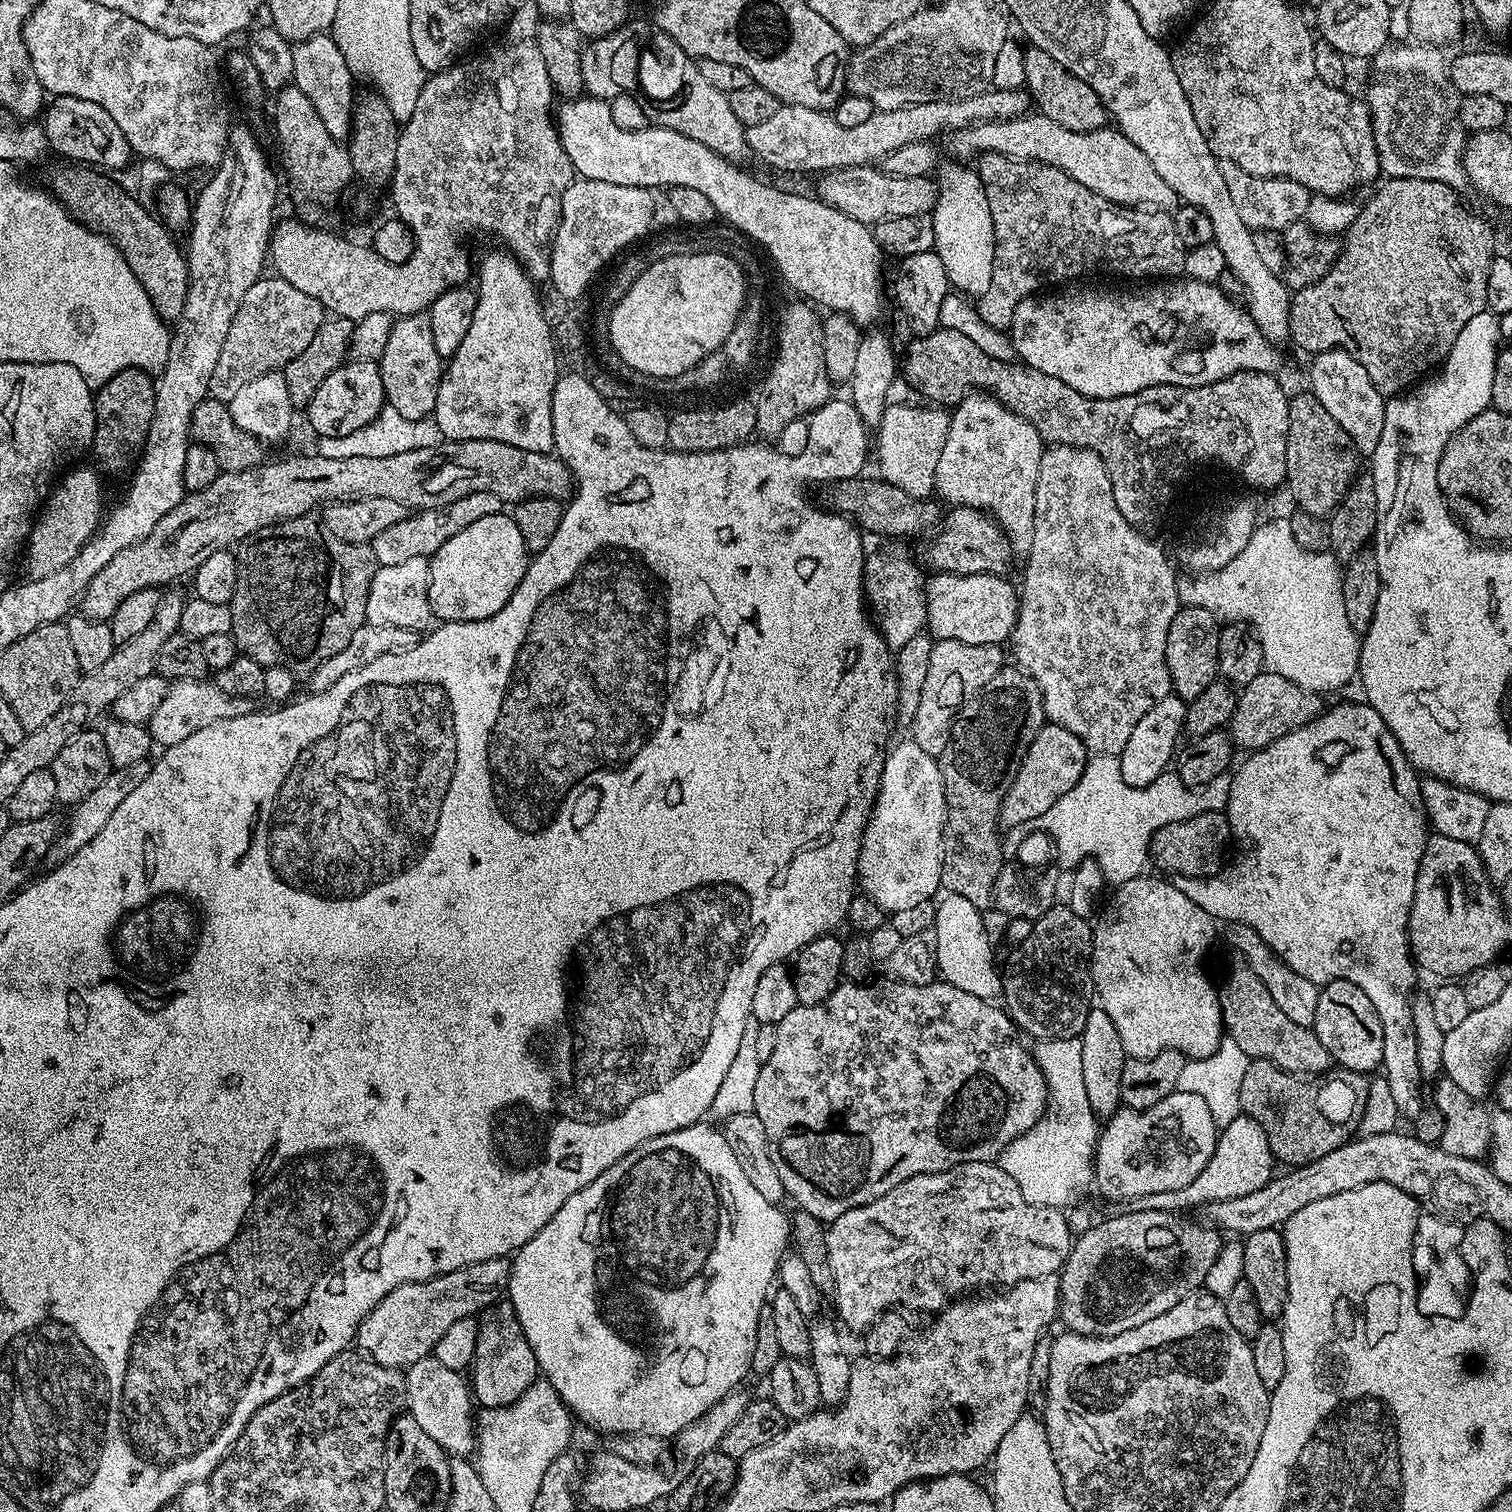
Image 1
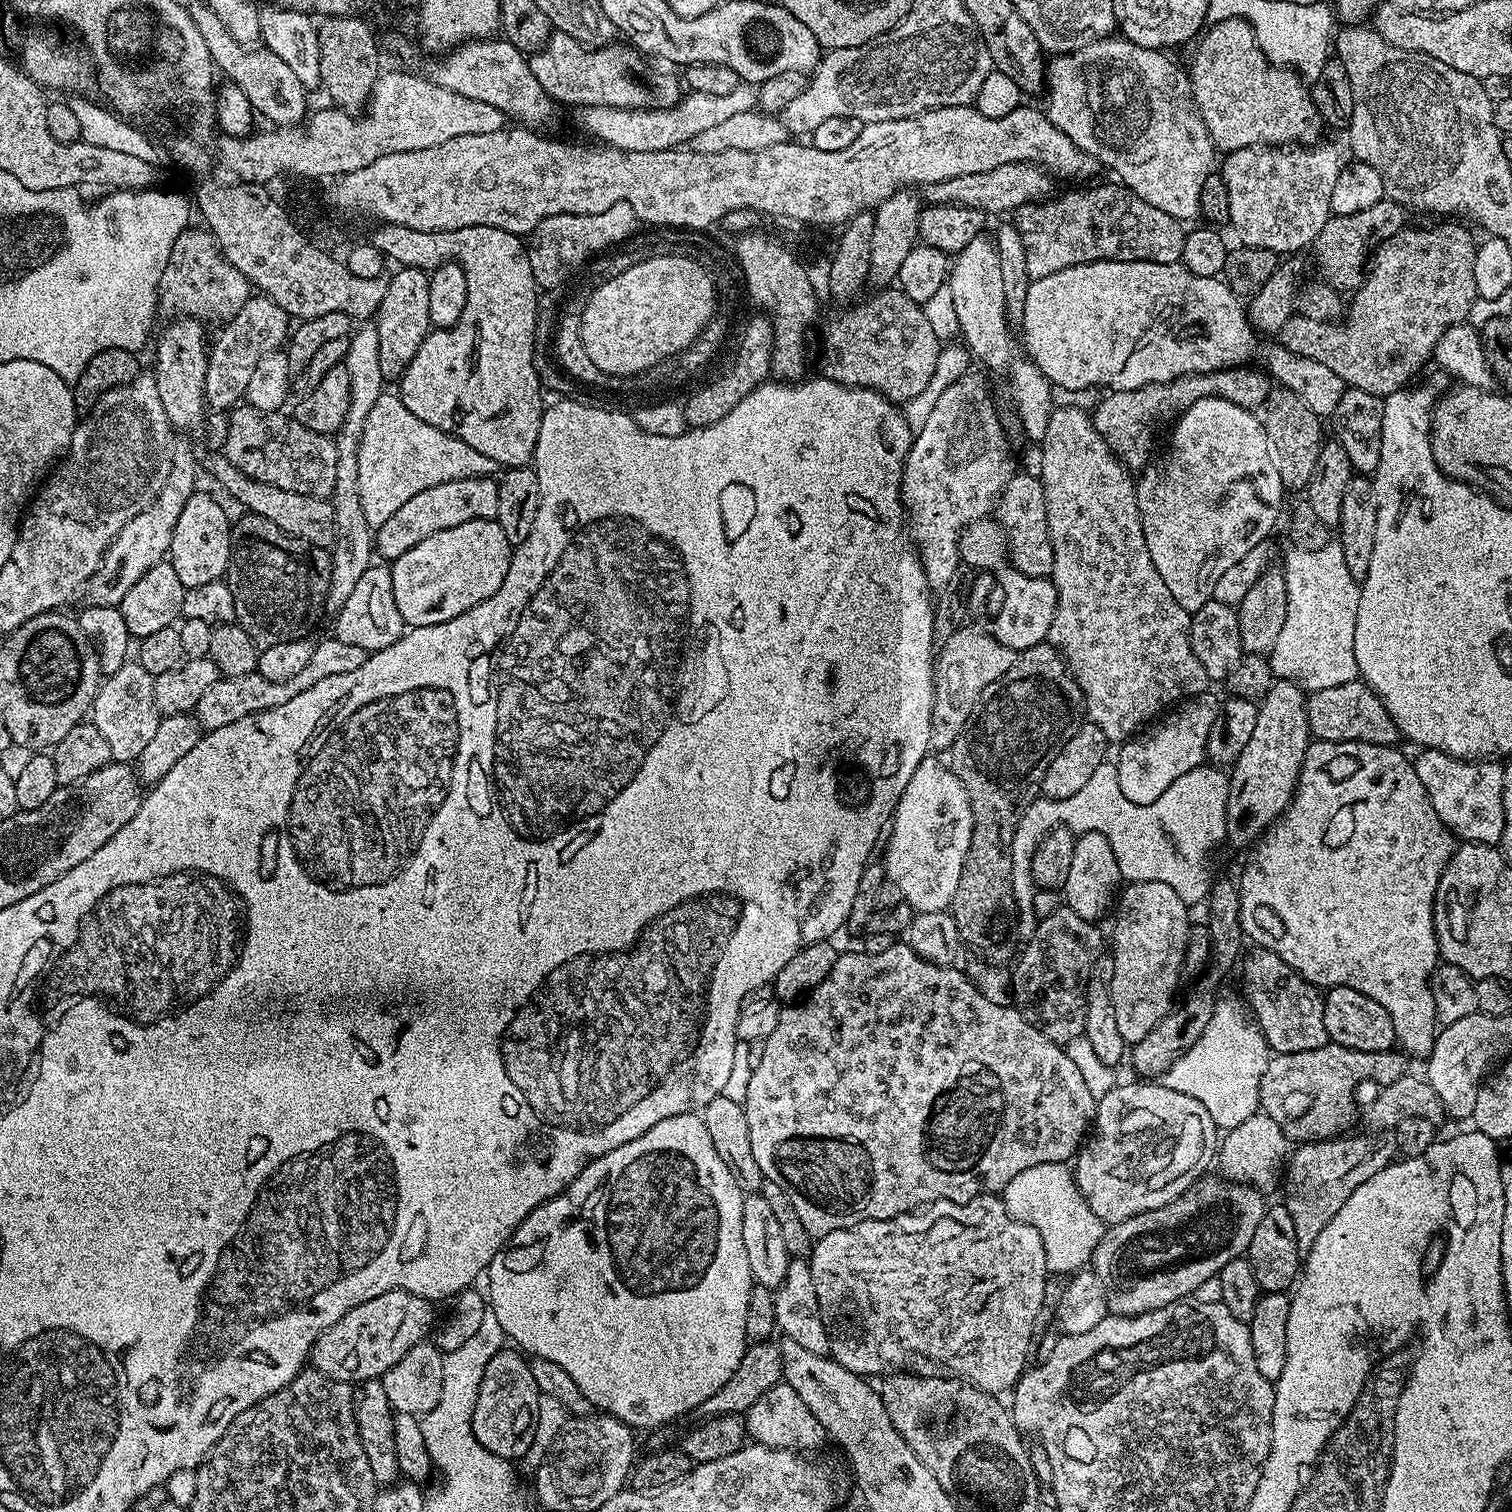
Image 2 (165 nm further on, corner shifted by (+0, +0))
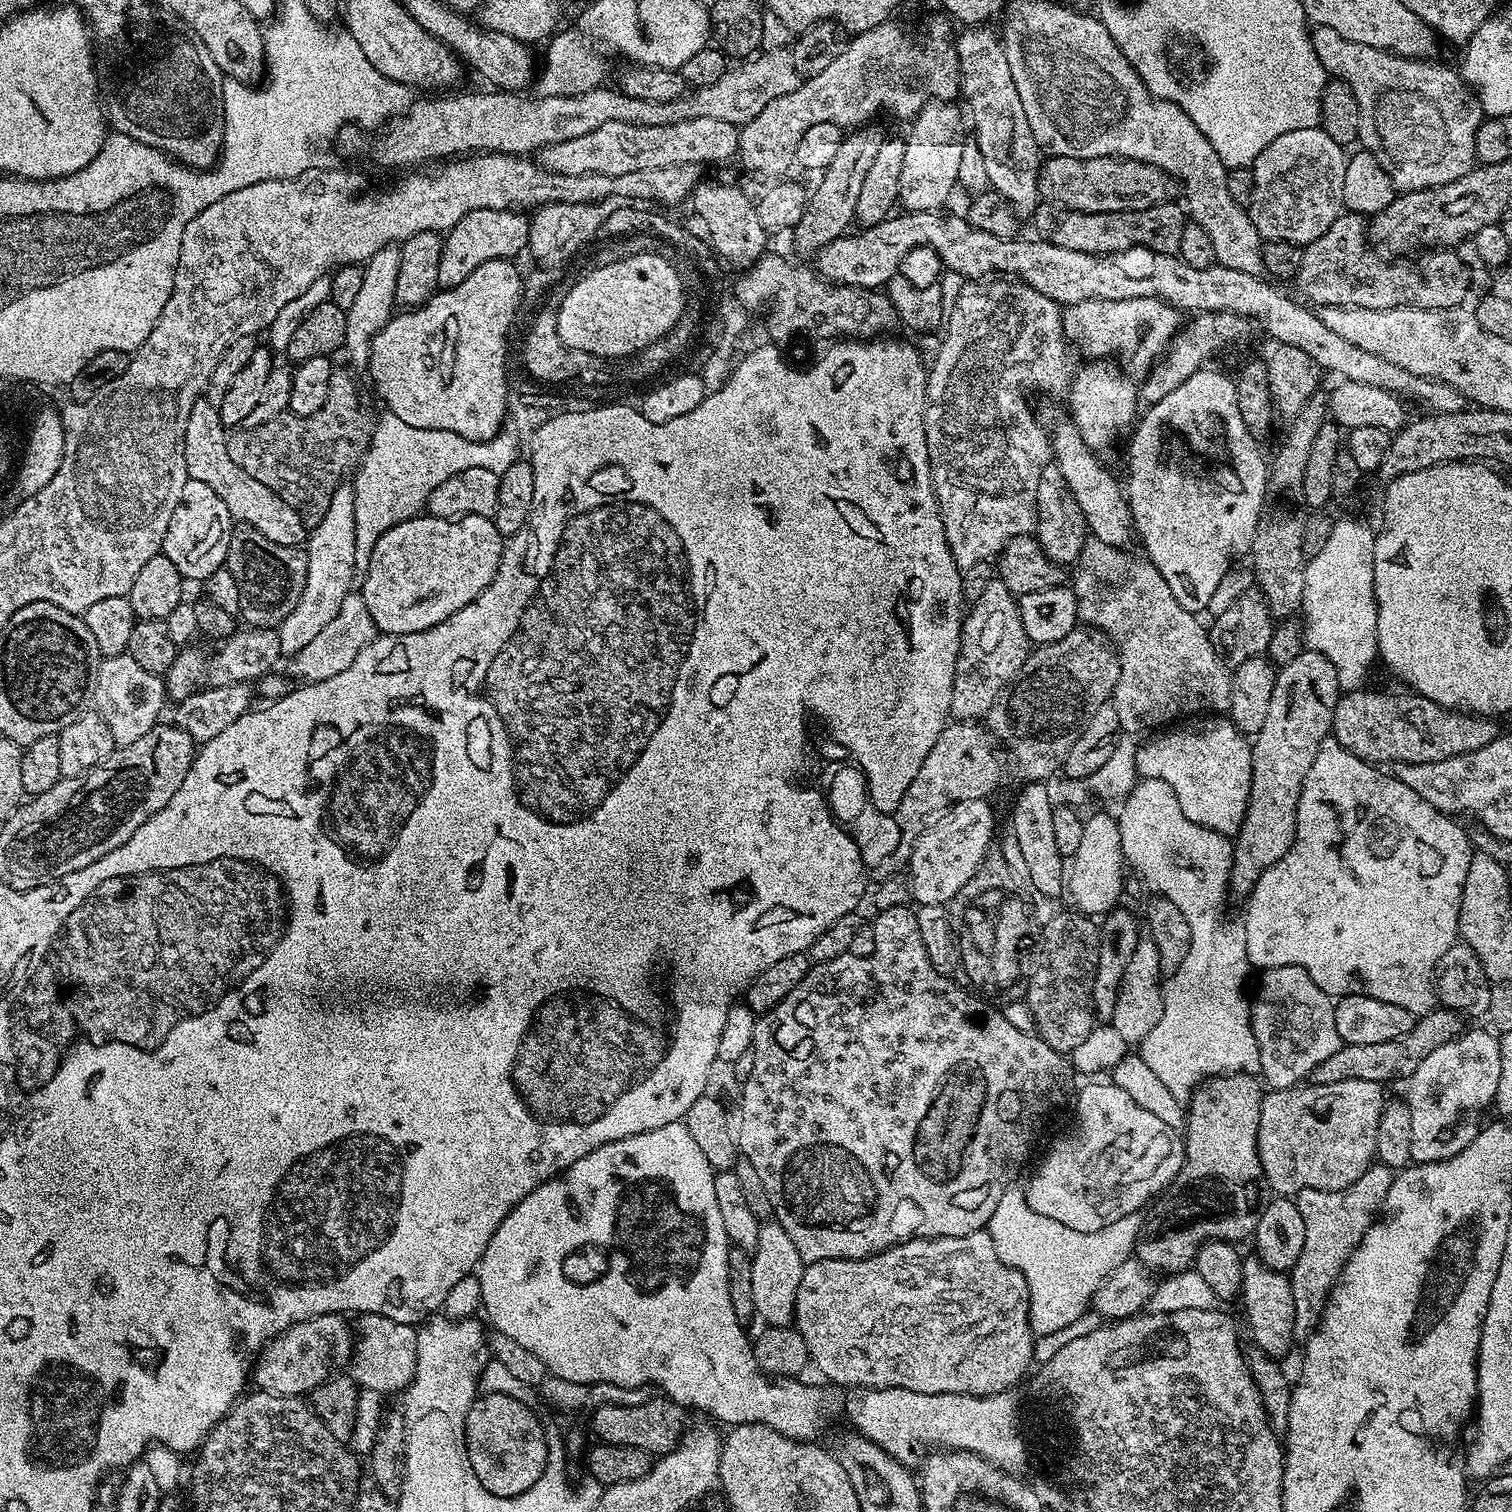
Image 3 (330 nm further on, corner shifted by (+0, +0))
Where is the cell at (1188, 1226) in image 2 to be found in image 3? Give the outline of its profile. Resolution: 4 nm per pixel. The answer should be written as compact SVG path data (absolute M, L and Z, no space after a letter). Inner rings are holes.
M1228 1072L1225 1076L1210 1076L1192 1093L1192 1099L1186 1104L1187 1124L1182 1129L1183 1169L1168 1185L1166 1195L1159 1201L1161 1204L1146 1216L1140 1235L1136 1238L1134 1256L1145 1268L1156 1274L1186 1272L1195 1265L1198 1250L1207 1240L1241 1242L1240 1240L1247 1236L1249 1239L1255 1233L1262 1207L1262 1173L1256 1139L1264 1094L1261 1081L1250 1072Z

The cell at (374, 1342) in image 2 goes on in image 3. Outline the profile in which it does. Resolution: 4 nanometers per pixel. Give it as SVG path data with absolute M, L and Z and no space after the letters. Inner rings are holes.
M331 1312L306 1322L298 1322L283 1336L260 1349L250 1373L255 1387L279 1396L307 1397L323 1380L333 1375L335 1364L347 1365L354 1351L354 1328L343 1315Z

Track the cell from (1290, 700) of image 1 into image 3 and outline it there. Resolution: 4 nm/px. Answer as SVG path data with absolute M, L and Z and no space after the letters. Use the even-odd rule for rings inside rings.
M1403 690L1395 696L1392 692L1344 692L1336 703L1332 719L1331 735L1343 748L1349 748L1355 756L1362 758L1367 764L1377 766L1395 766L1397 764L1425 764L1426 762L1442 762L1451 756L1470 754L1474 750L1482 750L1494 738L1501 735L1497 721L1491 716L1481 716L1470 712L1458 712L1454 708L1443 708L1430 698L1417 696L1411 691Z

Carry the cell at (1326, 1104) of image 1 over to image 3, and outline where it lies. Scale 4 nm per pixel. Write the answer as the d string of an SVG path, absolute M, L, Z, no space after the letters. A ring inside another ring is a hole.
M1443 1006L1433 1007L1431 1012L1423 1013L1415 1026L1406 1030L1406 1034L1402 1034L1402 1038L1390 1038L1390 1042L1374 1042L1374 1046L1344 1044L1337 1052L1330 1054L1326 1062L1322 1062L1313 1070L1311 1083L1329 1084L1335 1080L1350 1078L1384 1082L1387 1081L1387 1076L1407 1078L1414 1074L1414 1070L1418 1070L1418 1066L1422 1066L1422 1062L1431 1052L1438 1050L1438 1046L1446 1046L1446 1042L1455 1040L1465 1028L1465 1021L1459 1012L1451 1012Z

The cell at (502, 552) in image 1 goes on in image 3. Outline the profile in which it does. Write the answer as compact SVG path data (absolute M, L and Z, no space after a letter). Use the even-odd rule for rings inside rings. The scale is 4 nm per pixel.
M421 514L406 522L398 522L382 538L370 558L370 570L363 573L364 585L358 588L360 597L374 618L377 633L401 636L411 632L424 632L441 624L450 614L462 610L496 576L500 565L500 555L504 553L505 537L496 528L495 519L487 516L462 516L458 520L440 520L437 516Z

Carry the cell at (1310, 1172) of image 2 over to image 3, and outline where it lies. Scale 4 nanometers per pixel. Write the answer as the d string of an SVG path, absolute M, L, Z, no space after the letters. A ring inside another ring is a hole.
M1376 1162L1369 1165L1362 1178L1342 1191L1302 1190L1295 1196L1299 1214L1305 1223L1305 1245L1288 1277L1294 1299L1294 1320L1297 1337L1307 1337L1318 1325L1328 1295L1344 1269L1352 1251L1360 1244L1369 1226L1375 1223L1392 1185L1393 1171Z

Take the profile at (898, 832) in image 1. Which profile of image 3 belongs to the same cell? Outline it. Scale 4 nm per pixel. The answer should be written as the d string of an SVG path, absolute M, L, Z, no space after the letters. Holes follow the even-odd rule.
M987 799L965 800L962 804L964 821L961 824L940 824L933 832L921 832L916 839L906 872L912 885L912 899L917 905L947 906L951 904L954 894L958 894L958 890L962 890L962 886L966 886L966 882L974 878L988 849L994 844L992 827L995 826L996 820L992 817L992 808L988 803Z

